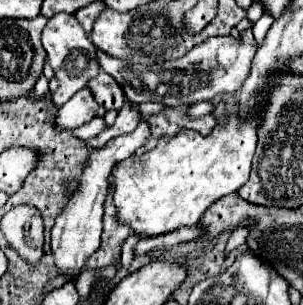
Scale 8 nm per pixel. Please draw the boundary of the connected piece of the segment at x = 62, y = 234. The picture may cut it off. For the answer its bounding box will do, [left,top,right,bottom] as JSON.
[52,120,152,280]

